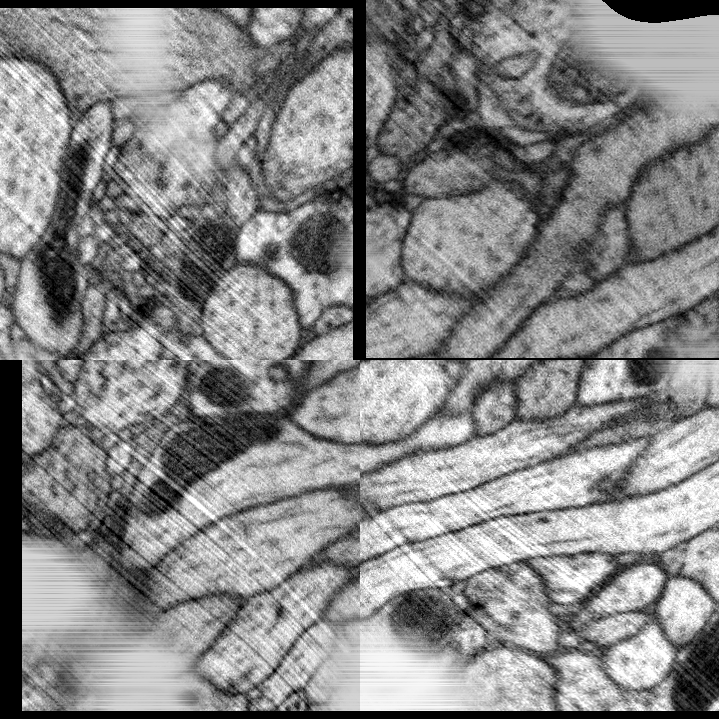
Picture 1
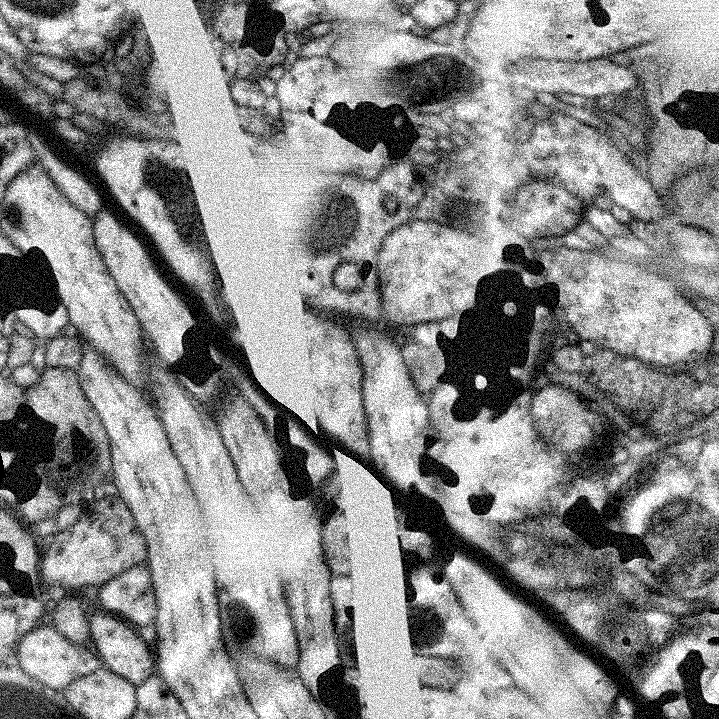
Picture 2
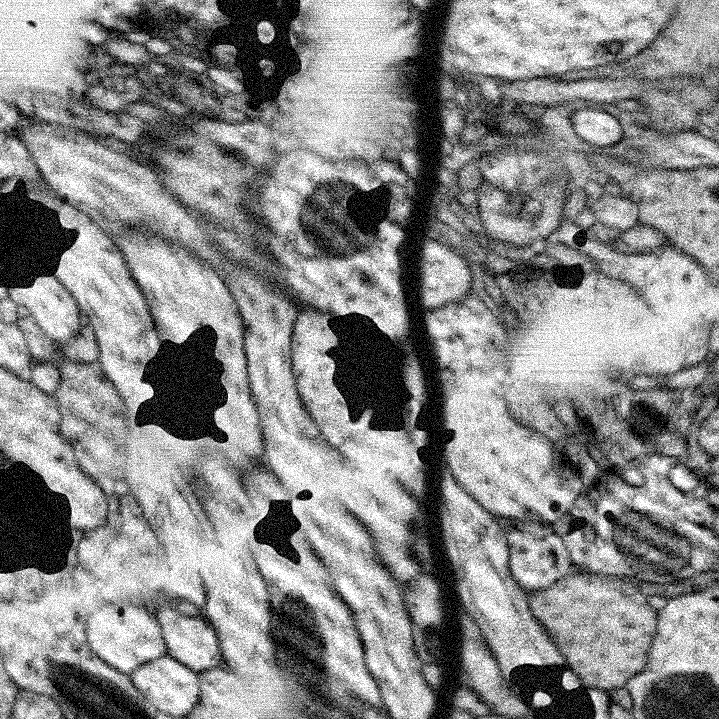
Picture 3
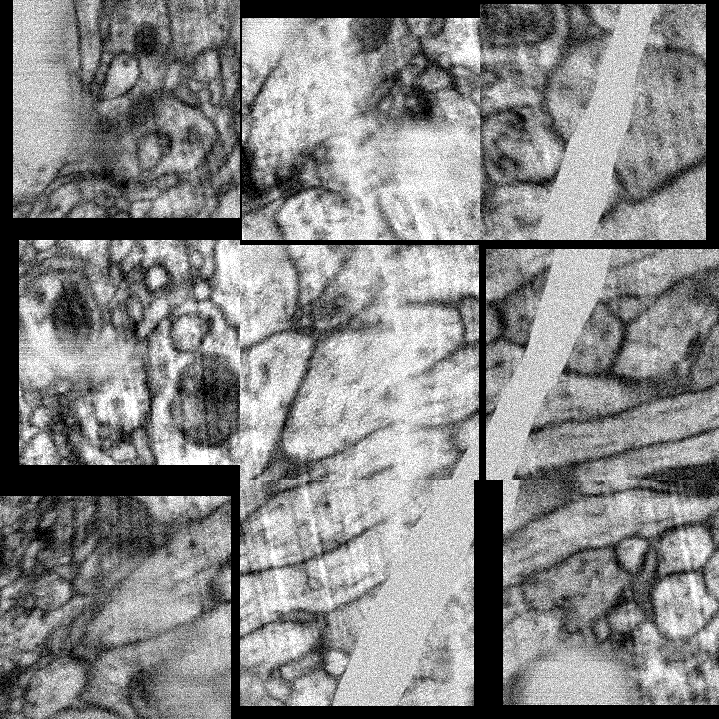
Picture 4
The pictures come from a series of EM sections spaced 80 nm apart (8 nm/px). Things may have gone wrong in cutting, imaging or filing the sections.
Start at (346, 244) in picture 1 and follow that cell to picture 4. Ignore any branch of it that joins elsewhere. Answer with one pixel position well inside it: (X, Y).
(322, 227)

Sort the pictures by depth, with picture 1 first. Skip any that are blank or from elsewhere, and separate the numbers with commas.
1, 2, 3, 4

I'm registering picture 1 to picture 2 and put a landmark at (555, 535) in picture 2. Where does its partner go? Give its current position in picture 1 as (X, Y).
(568, 184)

